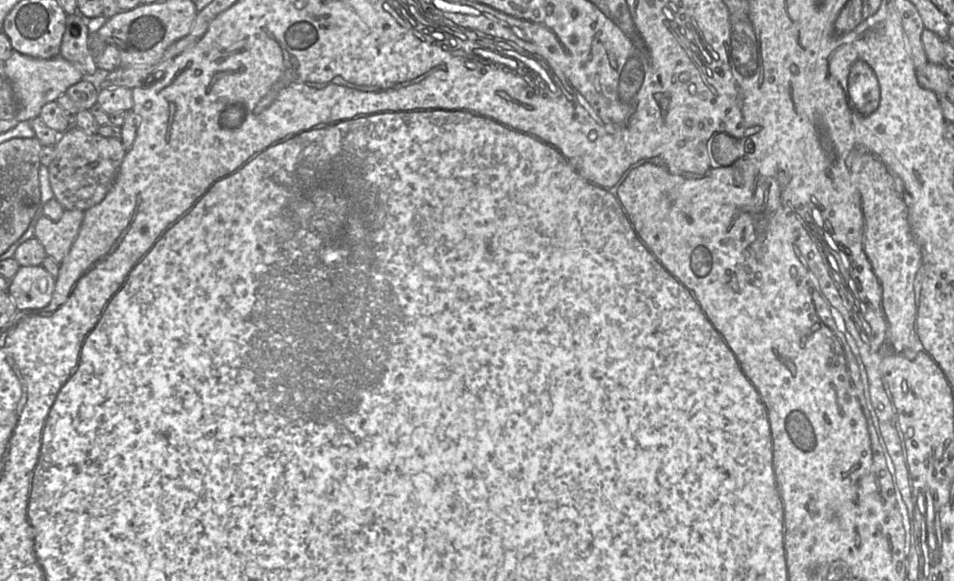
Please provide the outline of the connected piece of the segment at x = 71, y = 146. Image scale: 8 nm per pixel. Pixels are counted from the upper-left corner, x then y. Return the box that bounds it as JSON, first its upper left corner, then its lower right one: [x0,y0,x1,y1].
[48,125,127,210]

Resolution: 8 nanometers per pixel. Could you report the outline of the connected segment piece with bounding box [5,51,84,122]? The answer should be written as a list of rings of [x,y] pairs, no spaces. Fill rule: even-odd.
[[[13,51],[9,59],[5,61],[5,71],[17,101],[18,109],[15,119],[18,122],[30,121],[39,116],[45,104],[56,101],[59,96],[66,93],[69,87],[84,79],[80,70],[60,56],[52,59],[38,59],[17,51]]]

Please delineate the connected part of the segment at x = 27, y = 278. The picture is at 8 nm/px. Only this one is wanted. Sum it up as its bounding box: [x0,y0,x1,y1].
[6,266,55,312]

